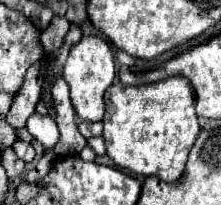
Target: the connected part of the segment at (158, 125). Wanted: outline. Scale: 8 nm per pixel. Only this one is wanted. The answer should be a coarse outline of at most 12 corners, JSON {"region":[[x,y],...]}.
{"region":[[184,76],[114,82],[106,154],[176,182],[200,126]]}

